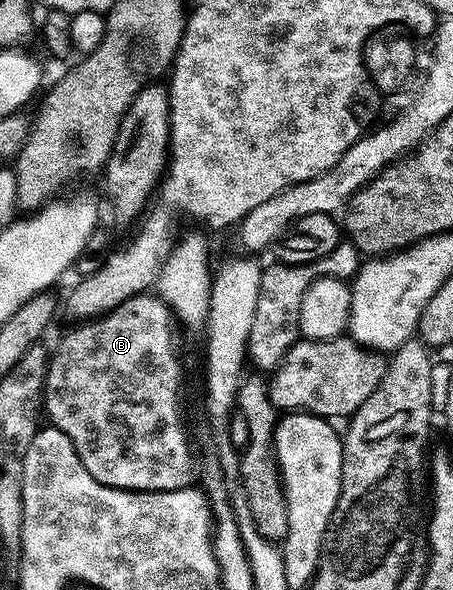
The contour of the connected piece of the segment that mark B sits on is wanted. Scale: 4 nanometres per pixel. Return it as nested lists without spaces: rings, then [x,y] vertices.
[[[156,294],[136,296],[123,302],[114,312],[105,316],[98,316],[88,322],[82,323],[61,344],[61,349],[55,352],[49,365],[49,379],[47,391],[43,396],[43,408],[47,413],[48,423],[58,428],[75,446],[79,458],[83,462],[87,474],[95,478],[108,488],[118,488],[124,492],[178,492],[190,487],[193,481],[193,448],[189,445],[189,432],[185,429],[185,420],[181,417],[181,383],[185,380],[185,368],[181,365],[181,355],[185,352],[185,336],[181,333],[182,325],[173,309],[161,300]]]

